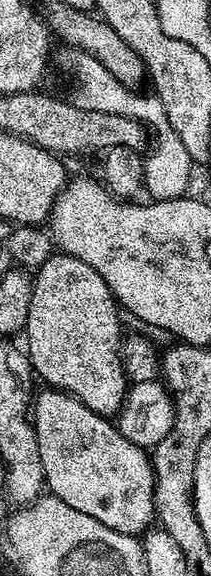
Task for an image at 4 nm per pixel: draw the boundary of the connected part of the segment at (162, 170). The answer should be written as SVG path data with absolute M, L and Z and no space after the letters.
M64 47L55 54L54 61L60 64L60 67L64 71L68 71L69 75L76 80L76 86L73 87L71 96L74 98L74 103L78 106L79 109L85 109L86 111L107 111L110 115L126 115L130 119L134 119L135 121L140 121L144 124L144 128L148 130L149 134L151 134L152 138L150 141L150 150L152 149L152 154L147 154L144 157L144 184L143 188L148 189L148 197L155 199L157 201L165 201L166 199L174 199L175 197L183 197L185 194L189 192L188 184L192 181L192 168L194 168L194 162L192 160L192 156L190 155L190 151L186 151L185 144L182 143L182 139L178 139L178 135L174 135L174 127L170 127L170 119L166 119L166 111L162 108L162 103L153 95L151 92L148 93L140 93L144 91L137 91L135 88L129 87L127 85L123 85L122 83L118 83L118 79L114 79L114 75L110 75L110 71L106 71L106 67L102 67L102 63L98 63L98 59L94 59L94 55L90 55L87 53L85 49L74 49L71 47Z

